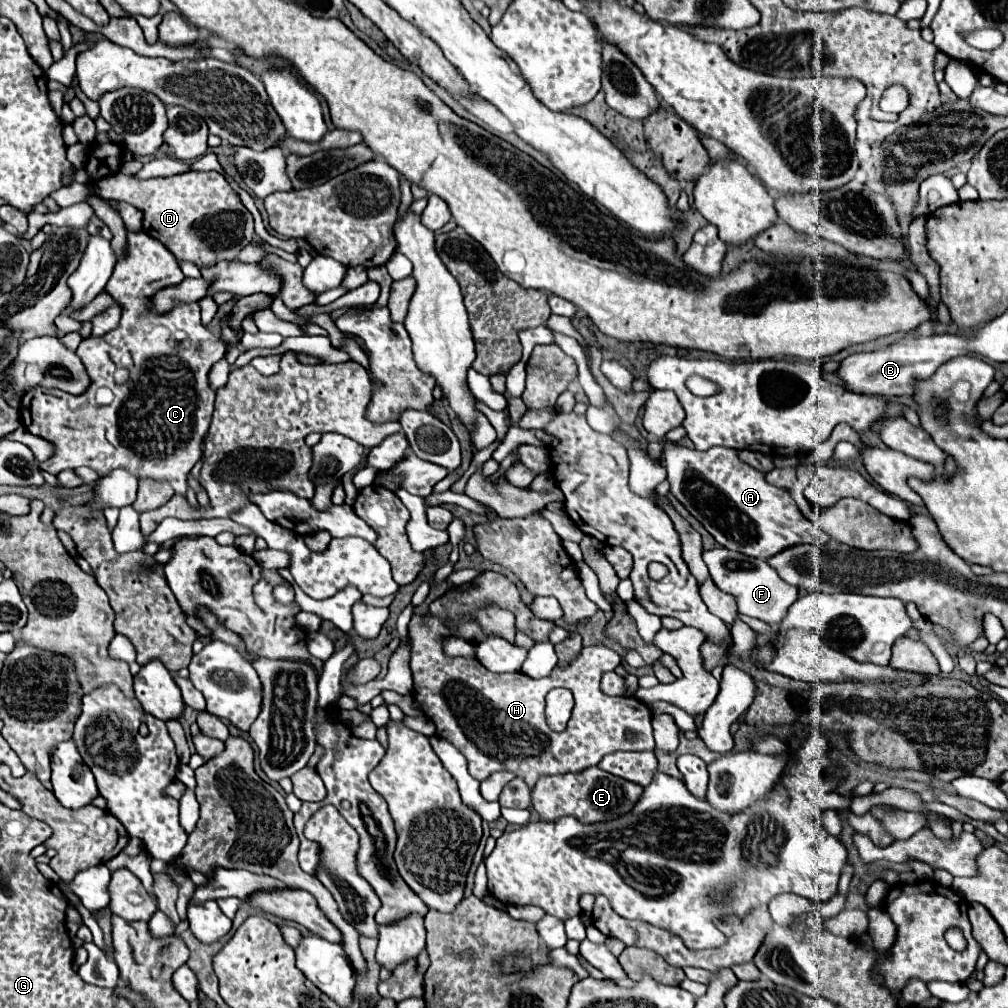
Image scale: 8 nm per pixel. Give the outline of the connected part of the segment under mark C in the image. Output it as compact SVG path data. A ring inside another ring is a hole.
M126 233L126 251L118 259L116 269L106 285L106 293L116 297L118 305L122 307L122 321L116 329L108 331L102 337L88 337L82 339L78 347L78 357L84 361L86 371L92 379L90 389L74 397L70 393L64 393L60 389L46 389L36 387L22 397L20 405L20 419L28 433L50 439L54 445L54 455L40 463L38 467L42 471L48 471L52 475L58 475L64 469L78 469L78 467L92 467L98 471L98 475L108 475L116 467L124 467L136 477L152 477L160 481L170 481L176 493L186 493L188 483L186 477L200 459L200 447L202 439L208 433L212 411L214 411L214 397L208 383L208 373L216 361L220 361L226 353L226 345L218 341L214 335L208 333L208 329L200 323L200 307L198 303L184 303L174 307L168 313L156 313L148 309L148 301L152 295L168 285L178 285L178 281L184 279L184 273L174 261L174 255L164 249L164 245L146 235L140 233ZM154 323L164 325L164 329L150 329ZM98 387L108 387L114 393L114 401L110 405L98 405L94 395Z

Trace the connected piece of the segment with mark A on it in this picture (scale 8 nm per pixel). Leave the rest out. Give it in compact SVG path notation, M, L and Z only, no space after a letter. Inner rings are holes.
M664 443L664 459L670 493L704 525L720 547L766 561L800 543L822 547L830 541L828 533L816 529L800 513L788 491L766 483L764 475L740 461L734 449L712 447L708 451L696 451L678 443Z

